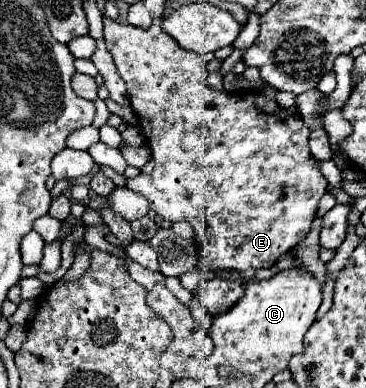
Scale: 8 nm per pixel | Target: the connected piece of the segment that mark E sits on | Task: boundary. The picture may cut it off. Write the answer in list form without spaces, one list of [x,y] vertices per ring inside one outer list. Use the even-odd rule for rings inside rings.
[[[163,17],[155,19],[149,29],[143,29],[105,19],[107,51],[115,61],[119,77],[127,85],[131,107],[139,117],[141,133],[155,161],[151,175],[137,175],[127,181],[127,187],[143,195],[149,207],[165,221],[191,223],[201,255],[209,257],[213,271],[235,271],[251,281],[257,269],[273,267],[283,253],[305,239],[317,203],[327,191],[329,183],[309,151],[311,129],[297,111],[281,109],[263,93],[229,95],[209,89],[205,59],[181,49],[175,39],[161,29],[161,21]]]

